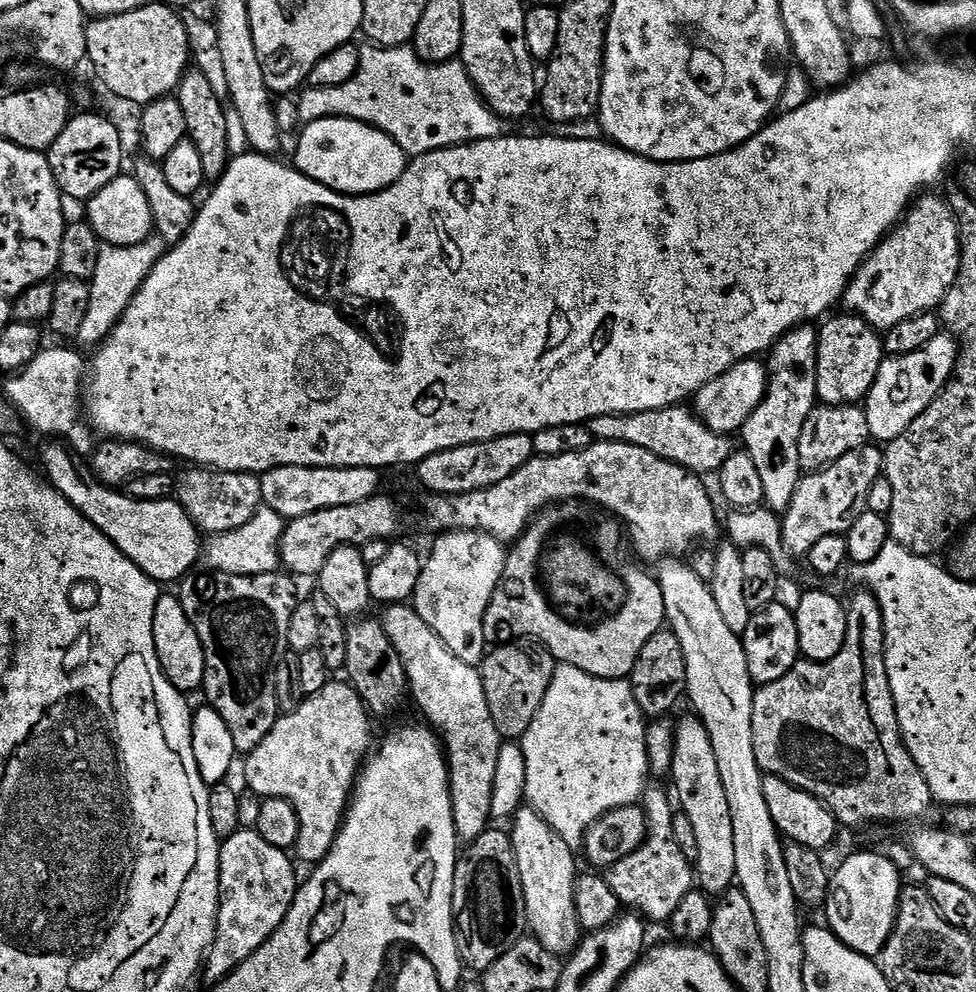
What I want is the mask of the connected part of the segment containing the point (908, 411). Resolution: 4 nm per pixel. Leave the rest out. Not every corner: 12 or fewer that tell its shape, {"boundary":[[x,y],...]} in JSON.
{"boundary":[[957,337],[888,356],[862,409],[873,441],[905,435],[953,379]]}

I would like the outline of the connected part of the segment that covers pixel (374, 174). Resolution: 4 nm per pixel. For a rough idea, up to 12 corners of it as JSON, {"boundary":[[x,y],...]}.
{"boundary":[[303,125],[295,167],[313,185],[367,196],[409,157],[381,128]]}

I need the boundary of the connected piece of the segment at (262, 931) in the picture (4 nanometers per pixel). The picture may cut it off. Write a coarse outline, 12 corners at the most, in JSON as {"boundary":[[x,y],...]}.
{"boundary":[[255,830],[220,844],[214,944],[237,968],[298,891],[285,849]]}

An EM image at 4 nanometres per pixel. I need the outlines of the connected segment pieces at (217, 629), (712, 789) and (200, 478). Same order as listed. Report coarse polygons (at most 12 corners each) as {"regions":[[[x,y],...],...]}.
{"regions":[[[279,571],[179,581],[202,693],[237,753],[276,724],[268,671],[298,607]],[[700,717],[674,724],[679,811],[694,880],[719,898],[737,883],[734,822]],[[188,466],[174,499],[201,533],[238,530],[263,505],[260,476]]]}

